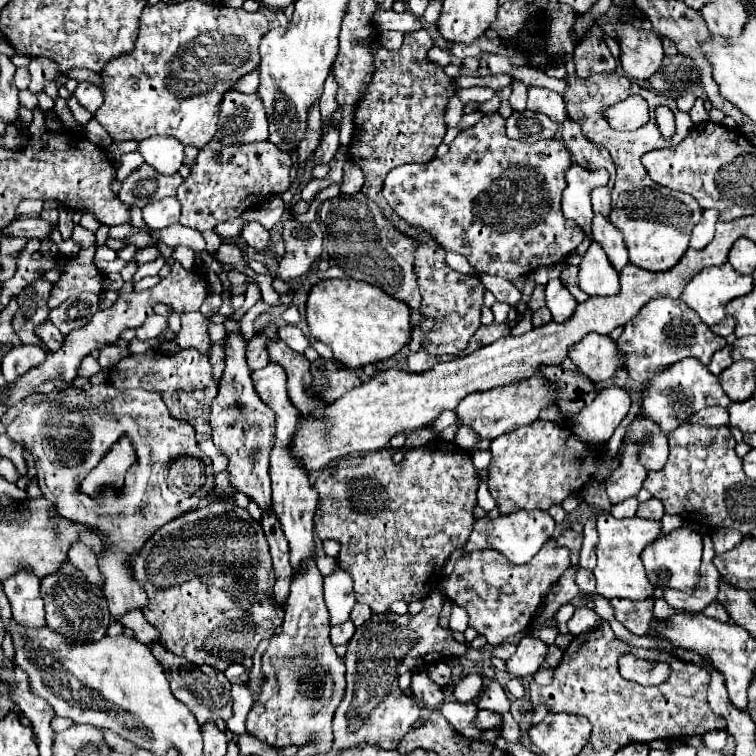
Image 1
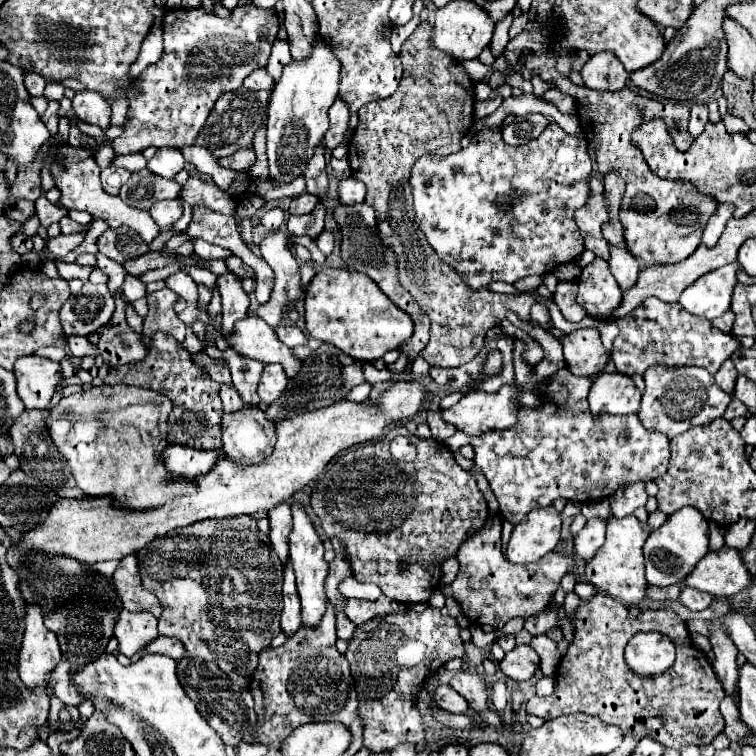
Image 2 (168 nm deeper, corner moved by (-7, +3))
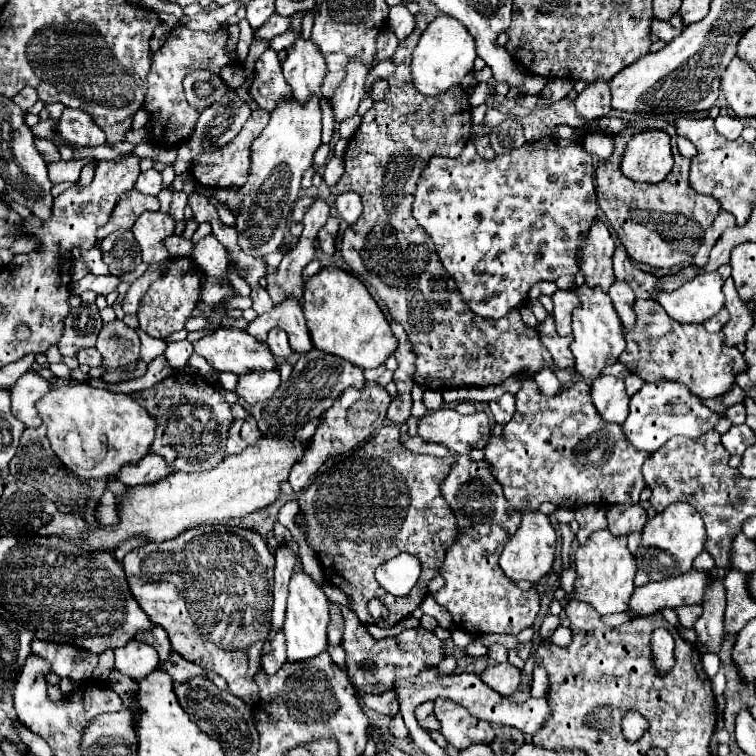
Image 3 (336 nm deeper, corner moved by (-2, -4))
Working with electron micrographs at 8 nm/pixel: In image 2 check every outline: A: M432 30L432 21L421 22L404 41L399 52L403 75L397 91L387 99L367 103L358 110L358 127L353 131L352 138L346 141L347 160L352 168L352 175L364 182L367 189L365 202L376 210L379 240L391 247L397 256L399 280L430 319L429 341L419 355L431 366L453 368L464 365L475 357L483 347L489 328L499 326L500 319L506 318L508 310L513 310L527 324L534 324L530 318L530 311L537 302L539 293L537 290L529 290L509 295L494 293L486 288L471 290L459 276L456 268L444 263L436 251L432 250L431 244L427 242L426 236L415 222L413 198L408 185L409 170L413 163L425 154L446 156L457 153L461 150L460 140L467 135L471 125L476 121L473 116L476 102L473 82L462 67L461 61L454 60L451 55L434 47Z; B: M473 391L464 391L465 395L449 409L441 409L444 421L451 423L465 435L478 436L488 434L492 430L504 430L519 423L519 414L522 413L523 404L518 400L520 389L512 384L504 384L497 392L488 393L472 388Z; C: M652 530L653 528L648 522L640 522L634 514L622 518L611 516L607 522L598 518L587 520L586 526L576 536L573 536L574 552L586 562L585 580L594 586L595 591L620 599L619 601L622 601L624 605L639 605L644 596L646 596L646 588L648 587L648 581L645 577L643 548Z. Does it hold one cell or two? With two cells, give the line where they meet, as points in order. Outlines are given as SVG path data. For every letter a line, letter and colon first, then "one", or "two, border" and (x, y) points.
A: one
B: one
C: two, border (606, 522), (604, 541), (586, 563)

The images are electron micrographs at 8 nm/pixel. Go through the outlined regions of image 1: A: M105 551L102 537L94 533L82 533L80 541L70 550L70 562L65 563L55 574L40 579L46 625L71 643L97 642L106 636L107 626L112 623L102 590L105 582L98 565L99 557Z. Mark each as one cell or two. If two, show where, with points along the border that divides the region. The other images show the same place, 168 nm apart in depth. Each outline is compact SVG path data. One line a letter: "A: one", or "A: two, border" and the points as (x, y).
A: two, border (69, 562), (85, 576), (101, 589)

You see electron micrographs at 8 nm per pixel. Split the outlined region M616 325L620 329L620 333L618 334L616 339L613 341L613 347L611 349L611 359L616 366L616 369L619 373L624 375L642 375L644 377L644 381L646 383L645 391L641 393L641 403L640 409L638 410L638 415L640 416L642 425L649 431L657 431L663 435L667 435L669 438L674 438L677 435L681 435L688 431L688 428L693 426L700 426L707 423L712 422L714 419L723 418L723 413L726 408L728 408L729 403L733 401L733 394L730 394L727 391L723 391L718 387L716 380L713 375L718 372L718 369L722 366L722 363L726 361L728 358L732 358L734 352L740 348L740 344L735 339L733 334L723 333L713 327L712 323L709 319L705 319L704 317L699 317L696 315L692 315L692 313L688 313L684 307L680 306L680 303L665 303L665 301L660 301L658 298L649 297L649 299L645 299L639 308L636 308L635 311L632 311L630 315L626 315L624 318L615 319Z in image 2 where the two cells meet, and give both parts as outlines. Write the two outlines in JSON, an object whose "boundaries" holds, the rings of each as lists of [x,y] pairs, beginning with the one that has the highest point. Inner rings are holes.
{"boundaries":[[[[658,298],[645,299],[630,315],[615,322],[620,333],[613,340],[611,359],[619,373],[629,376],[643,376],[651,365],[703,367],[713,376],[741,347],[733,334],[719,331],[709,319],[688,313],[678,302],[665,303]]],[[[651,365],[645,371],[645,391],[641,393],[640,416],[642,425],[649,431],[657,431],[674,438],[688,428],[723,418],[723,413],[733,401],[733,394],[718,387],[716,380],[703,367]]]]}

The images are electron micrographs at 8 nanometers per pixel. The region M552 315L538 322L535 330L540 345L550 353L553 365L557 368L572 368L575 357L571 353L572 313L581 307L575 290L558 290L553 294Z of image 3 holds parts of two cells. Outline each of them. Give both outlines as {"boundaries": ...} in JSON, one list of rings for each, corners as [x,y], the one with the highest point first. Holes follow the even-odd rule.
{"boundaries":[[[[558,290],[553,294],[554,309],[552,318],[559,336],[572,335],[572,313],[581,307],[581,301],[575,290]]],[[[552,315],[547,316],[543,322],[538,322],[536,334],[540,345],[550,353],[553,365],[557,368],[572,368],[575,365],[575,357],[571,353],[572,335],[557,335]]]]}

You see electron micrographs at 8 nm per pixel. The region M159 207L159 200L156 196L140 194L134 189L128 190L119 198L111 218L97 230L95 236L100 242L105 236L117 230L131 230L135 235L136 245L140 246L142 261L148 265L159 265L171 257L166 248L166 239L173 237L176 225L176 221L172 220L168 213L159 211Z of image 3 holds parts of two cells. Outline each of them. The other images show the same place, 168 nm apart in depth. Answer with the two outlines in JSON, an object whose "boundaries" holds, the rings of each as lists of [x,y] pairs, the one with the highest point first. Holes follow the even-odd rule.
{"boundaries":[[[[134,189],[128,190],[119,198],[111,218],[97,230],[95,236],[100,242],[105,236],[117,230],[131,230],[143,212],[159,211],[159,207],[159,200],[156,196],[140,194],[138,190]]],[[[163,211],[143,212],[131,227],[136,245],[140,246],[142,261],[148,265],[159,265],[170,259],[166,239],[173,237],[175,220]]]]}

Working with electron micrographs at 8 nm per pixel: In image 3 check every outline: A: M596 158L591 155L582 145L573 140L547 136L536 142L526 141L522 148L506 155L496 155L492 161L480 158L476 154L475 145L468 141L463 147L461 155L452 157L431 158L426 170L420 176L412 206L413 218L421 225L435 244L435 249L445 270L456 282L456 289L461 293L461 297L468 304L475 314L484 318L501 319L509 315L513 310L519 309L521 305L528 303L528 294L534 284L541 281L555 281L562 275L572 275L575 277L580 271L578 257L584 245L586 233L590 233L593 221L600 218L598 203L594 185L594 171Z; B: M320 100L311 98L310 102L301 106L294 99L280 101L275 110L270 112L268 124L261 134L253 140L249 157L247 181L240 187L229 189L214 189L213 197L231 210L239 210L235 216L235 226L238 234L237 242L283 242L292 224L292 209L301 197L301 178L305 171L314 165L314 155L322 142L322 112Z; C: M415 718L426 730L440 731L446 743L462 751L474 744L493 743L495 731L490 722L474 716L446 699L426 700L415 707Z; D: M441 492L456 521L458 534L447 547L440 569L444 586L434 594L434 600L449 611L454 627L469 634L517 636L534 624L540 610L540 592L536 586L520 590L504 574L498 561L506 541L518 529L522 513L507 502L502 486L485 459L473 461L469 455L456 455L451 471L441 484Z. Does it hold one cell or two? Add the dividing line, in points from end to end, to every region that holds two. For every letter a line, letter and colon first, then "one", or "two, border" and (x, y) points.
A: one
B: one
C: two, border (434, 701), (433, 713), (440, 730)
D: one

